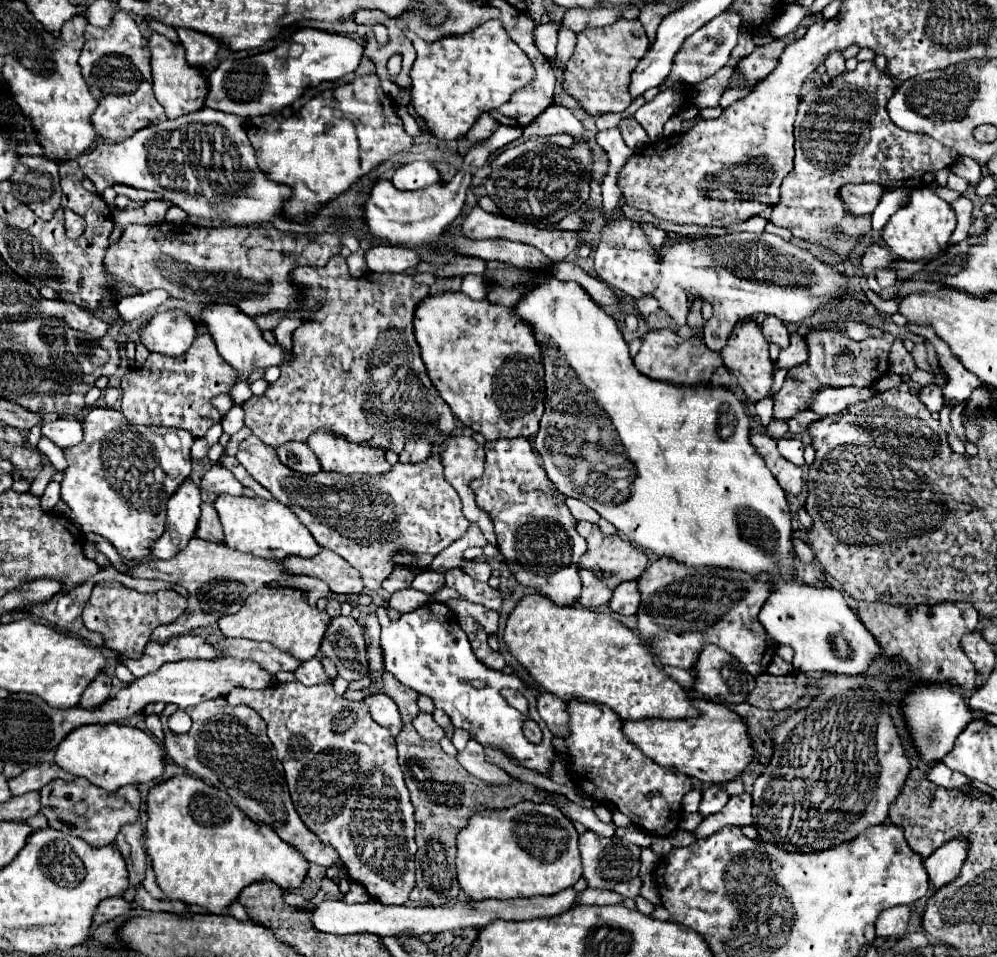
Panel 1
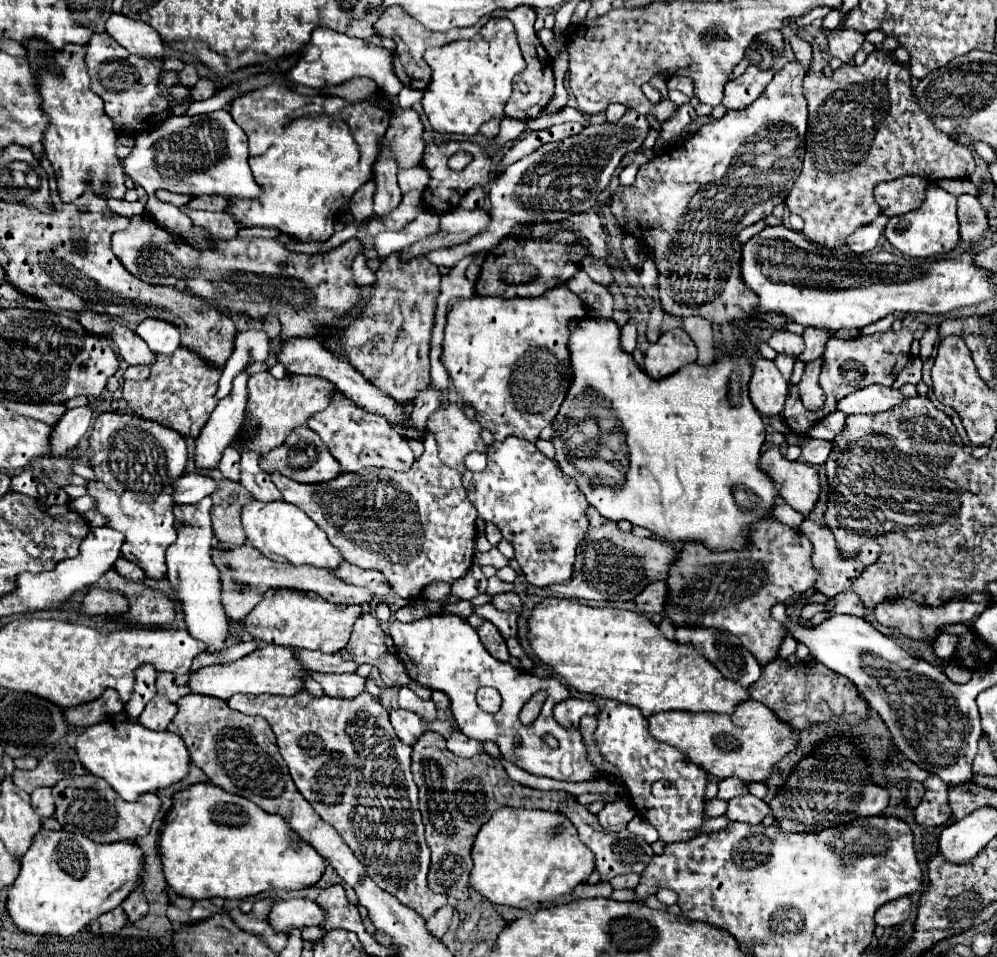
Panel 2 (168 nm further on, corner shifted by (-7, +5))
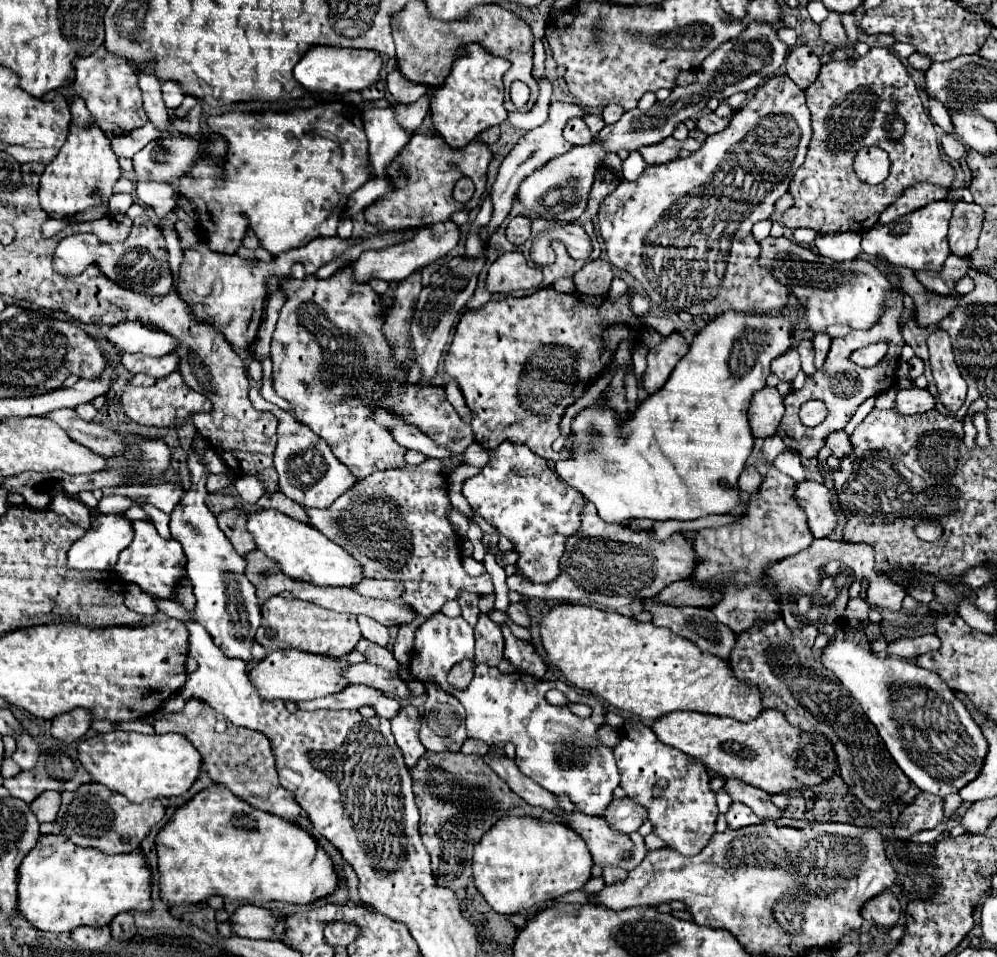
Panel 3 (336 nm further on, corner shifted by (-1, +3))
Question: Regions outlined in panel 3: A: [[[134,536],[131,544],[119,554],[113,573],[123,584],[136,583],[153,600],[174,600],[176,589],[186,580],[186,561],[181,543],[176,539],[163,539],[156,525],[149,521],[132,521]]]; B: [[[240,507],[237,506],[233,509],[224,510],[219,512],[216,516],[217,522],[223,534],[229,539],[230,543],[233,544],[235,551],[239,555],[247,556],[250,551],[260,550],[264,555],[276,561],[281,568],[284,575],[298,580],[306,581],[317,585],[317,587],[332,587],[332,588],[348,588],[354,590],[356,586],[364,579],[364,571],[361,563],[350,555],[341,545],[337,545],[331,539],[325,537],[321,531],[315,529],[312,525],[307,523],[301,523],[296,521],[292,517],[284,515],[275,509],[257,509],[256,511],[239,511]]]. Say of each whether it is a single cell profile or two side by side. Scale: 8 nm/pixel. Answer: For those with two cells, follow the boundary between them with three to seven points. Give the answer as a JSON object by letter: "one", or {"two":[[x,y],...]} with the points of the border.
{"A":"one","B":{"two":[[248,513],[245,528],[254,539],[257,549]]}}

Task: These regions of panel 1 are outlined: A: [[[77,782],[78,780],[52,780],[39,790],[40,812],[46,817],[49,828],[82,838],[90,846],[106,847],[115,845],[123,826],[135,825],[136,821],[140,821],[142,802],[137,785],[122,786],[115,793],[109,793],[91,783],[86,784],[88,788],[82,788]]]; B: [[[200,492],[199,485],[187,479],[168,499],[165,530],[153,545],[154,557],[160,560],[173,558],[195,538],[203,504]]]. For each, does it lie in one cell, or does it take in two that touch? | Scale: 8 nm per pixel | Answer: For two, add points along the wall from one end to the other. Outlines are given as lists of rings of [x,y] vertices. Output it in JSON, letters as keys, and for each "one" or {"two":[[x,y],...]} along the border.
{"A":"one","B":"one"}

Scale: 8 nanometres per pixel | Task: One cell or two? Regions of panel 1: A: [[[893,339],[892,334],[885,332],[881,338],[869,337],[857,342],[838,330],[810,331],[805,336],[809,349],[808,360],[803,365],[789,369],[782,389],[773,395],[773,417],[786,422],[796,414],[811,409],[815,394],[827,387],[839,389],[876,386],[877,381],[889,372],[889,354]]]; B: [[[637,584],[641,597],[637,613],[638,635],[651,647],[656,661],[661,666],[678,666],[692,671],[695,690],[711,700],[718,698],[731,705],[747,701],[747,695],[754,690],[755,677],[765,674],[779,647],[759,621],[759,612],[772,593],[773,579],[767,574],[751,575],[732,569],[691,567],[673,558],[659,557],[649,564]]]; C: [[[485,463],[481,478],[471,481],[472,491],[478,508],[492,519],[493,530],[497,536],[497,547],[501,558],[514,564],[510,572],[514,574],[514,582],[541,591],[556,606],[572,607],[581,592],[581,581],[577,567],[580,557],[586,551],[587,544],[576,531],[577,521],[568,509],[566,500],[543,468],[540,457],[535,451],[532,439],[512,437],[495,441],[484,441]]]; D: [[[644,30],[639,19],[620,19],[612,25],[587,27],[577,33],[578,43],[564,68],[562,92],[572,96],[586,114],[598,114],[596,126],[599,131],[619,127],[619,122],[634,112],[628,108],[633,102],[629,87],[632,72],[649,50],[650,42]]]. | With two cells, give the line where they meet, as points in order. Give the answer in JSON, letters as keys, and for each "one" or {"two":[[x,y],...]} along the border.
{"A":"one","B":{"two":[[692,671],[699,651],[707,643],[714,643],[735,657],[755,676]]},"C":"one","D":{"two":[[627,108],[620,112],[610,111],[601,113],[598,116]]}}

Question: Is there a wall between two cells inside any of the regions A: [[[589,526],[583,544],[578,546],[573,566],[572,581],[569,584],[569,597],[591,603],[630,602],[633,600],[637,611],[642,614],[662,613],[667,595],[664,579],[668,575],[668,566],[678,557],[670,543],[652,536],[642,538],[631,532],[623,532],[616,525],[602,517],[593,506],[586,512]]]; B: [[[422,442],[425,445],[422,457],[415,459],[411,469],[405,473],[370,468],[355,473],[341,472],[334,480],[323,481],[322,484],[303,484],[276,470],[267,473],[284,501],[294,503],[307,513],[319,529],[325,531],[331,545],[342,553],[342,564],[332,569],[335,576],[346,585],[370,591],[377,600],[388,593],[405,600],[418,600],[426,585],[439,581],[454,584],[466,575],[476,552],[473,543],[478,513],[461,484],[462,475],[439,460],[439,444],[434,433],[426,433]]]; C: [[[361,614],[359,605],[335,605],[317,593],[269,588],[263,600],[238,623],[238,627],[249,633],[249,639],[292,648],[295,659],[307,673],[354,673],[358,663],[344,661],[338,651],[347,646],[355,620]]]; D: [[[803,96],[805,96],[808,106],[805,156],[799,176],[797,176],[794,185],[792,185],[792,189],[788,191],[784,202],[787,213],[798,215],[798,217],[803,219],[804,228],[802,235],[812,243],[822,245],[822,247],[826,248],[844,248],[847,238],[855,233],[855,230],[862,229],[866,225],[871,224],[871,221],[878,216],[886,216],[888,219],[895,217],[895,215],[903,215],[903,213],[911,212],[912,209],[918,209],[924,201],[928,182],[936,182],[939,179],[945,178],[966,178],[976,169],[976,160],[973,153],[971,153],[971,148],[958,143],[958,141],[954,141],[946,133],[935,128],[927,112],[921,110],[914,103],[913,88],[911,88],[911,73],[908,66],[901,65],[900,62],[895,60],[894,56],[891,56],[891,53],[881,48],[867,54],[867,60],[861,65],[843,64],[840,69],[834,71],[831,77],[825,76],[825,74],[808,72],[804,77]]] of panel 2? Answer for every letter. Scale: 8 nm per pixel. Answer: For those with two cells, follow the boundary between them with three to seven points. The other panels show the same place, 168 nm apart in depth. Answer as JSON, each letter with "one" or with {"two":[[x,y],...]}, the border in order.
{"A":{"two":[[663,580],[650,582],[633,599]]},"B":{"two":[[343,560],[352,562],[360,567],[375,568],[388,581],[391,592]]},"C":{"two":[[292,648],[303,647],[322,652],[337,653]]},"D":{"two":[[928,181],[921,175],[903,175],[879,182],[872,189],[872,193],[881,214]]}}

